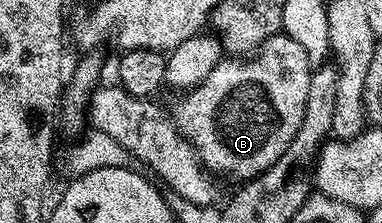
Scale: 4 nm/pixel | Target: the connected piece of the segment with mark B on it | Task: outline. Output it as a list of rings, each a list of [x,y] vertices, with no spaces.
[[[285,34],[271,36],[264,41],[258,54],[221,59],[201,84],[185,91],[174,111],[176,128],[190,141],[197,158],[209,172],[217,177],[229,176],[232,180],[240,180],[236,182],[247,182],[265,172],[286,146],[290,146],[294,134],[298,134],[298,126],[302,126],[306,114],[312,70],[306,51],[298,42]]]

